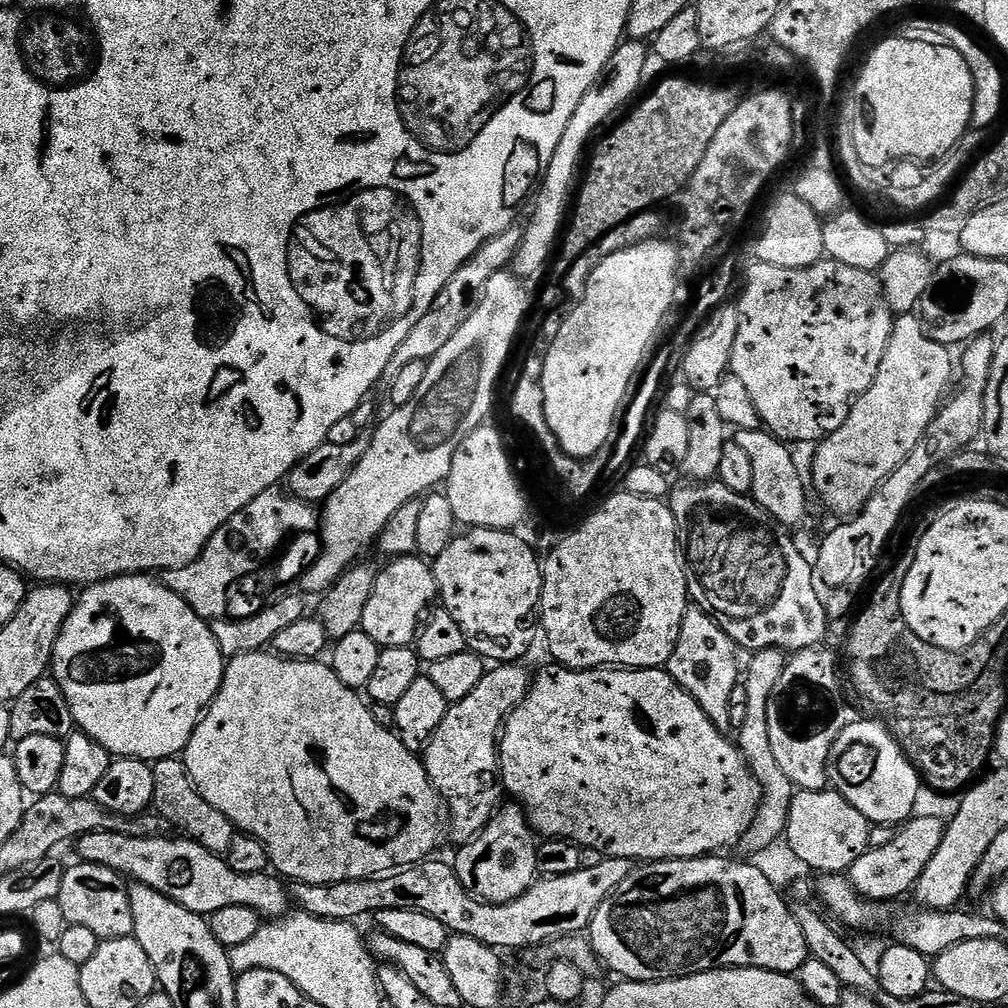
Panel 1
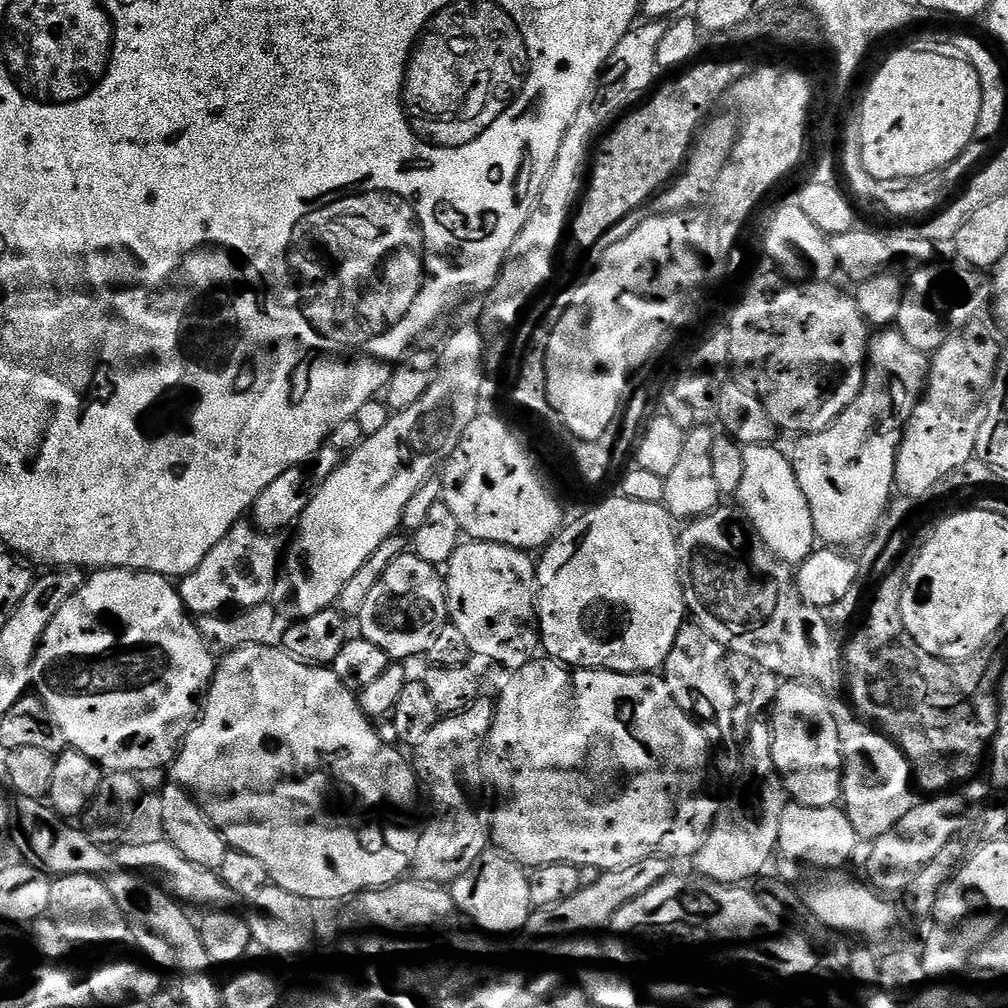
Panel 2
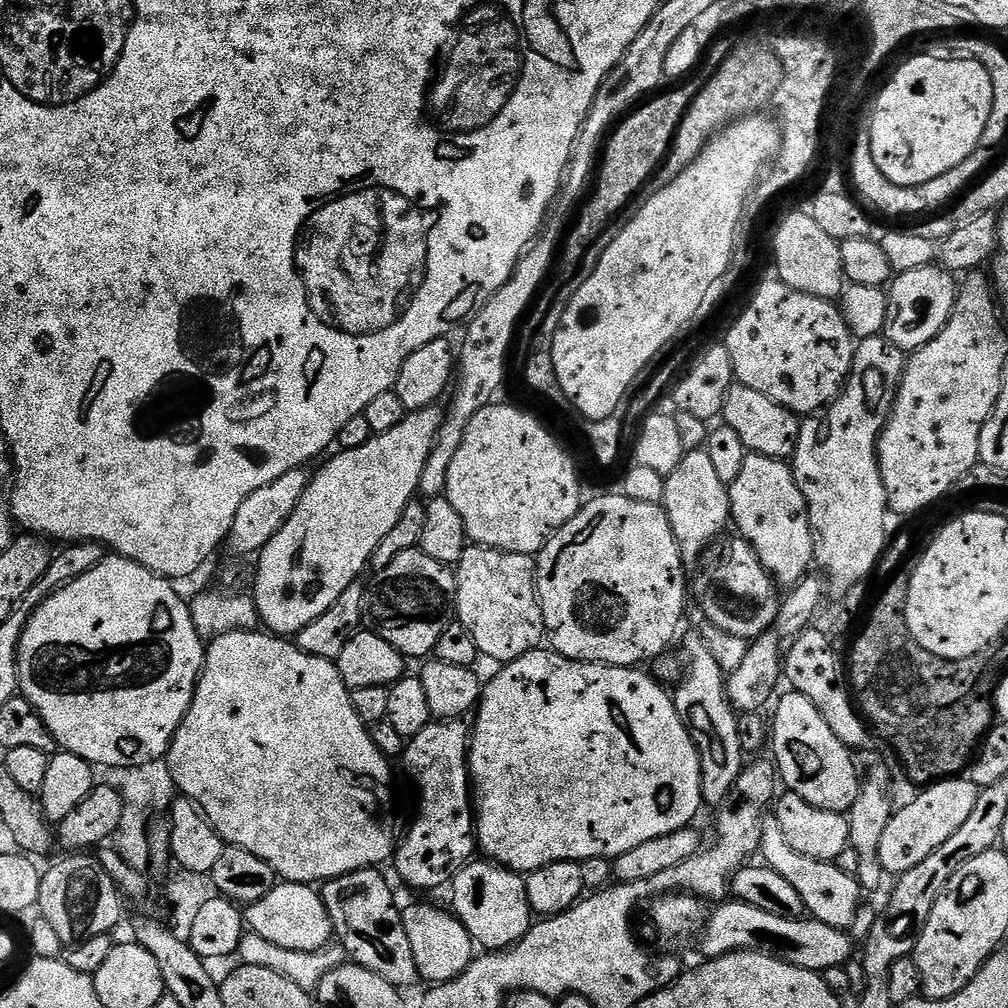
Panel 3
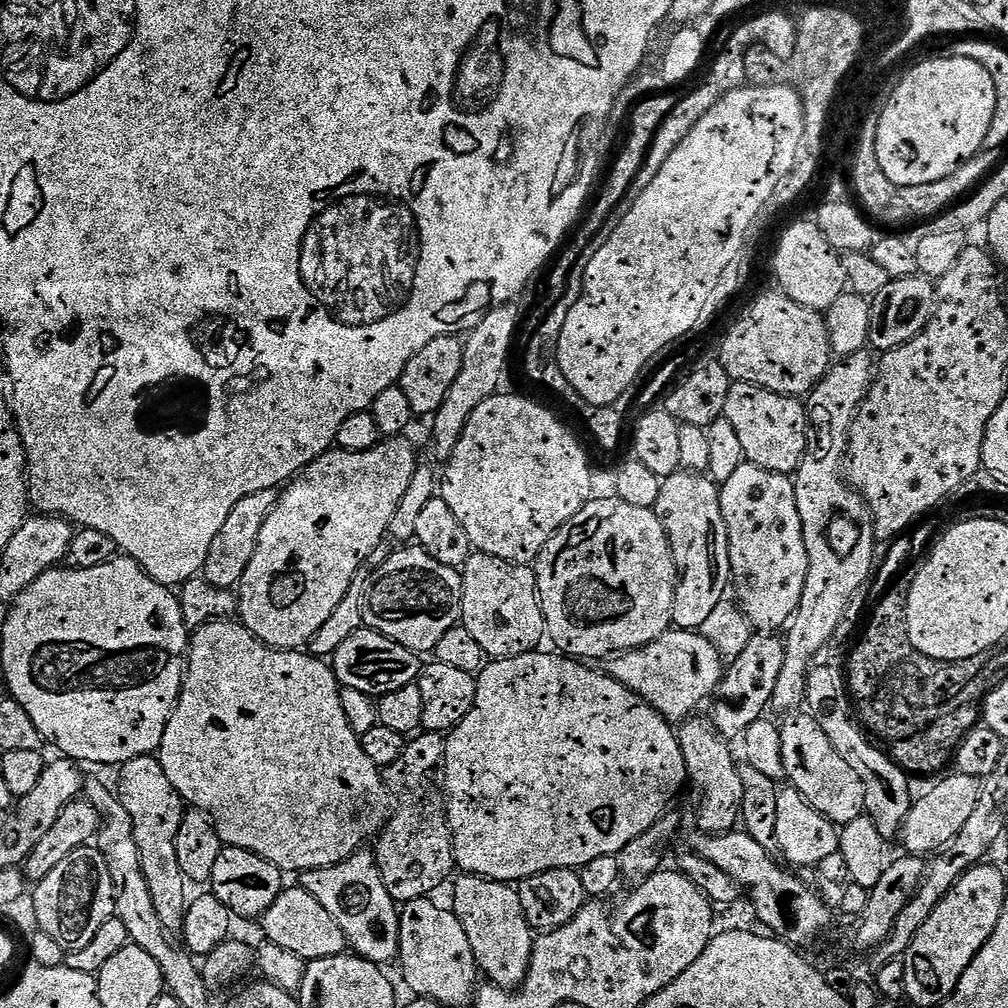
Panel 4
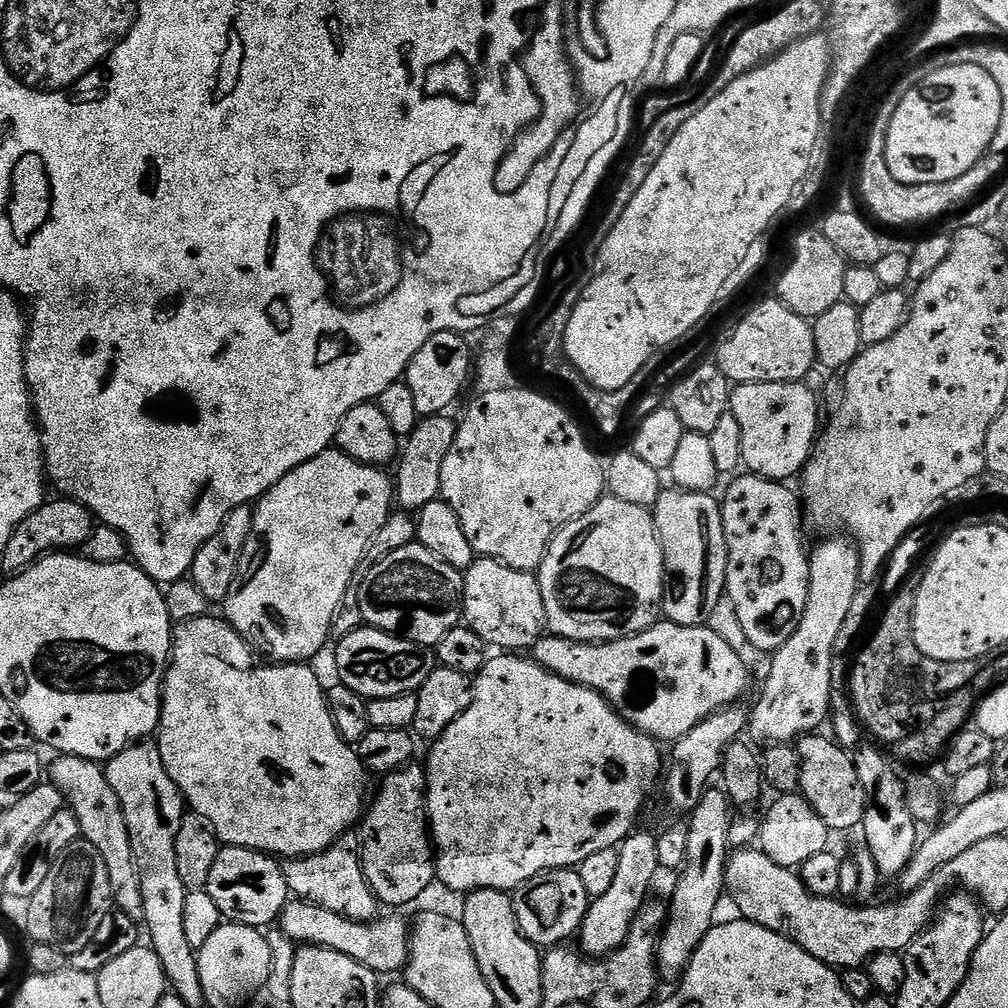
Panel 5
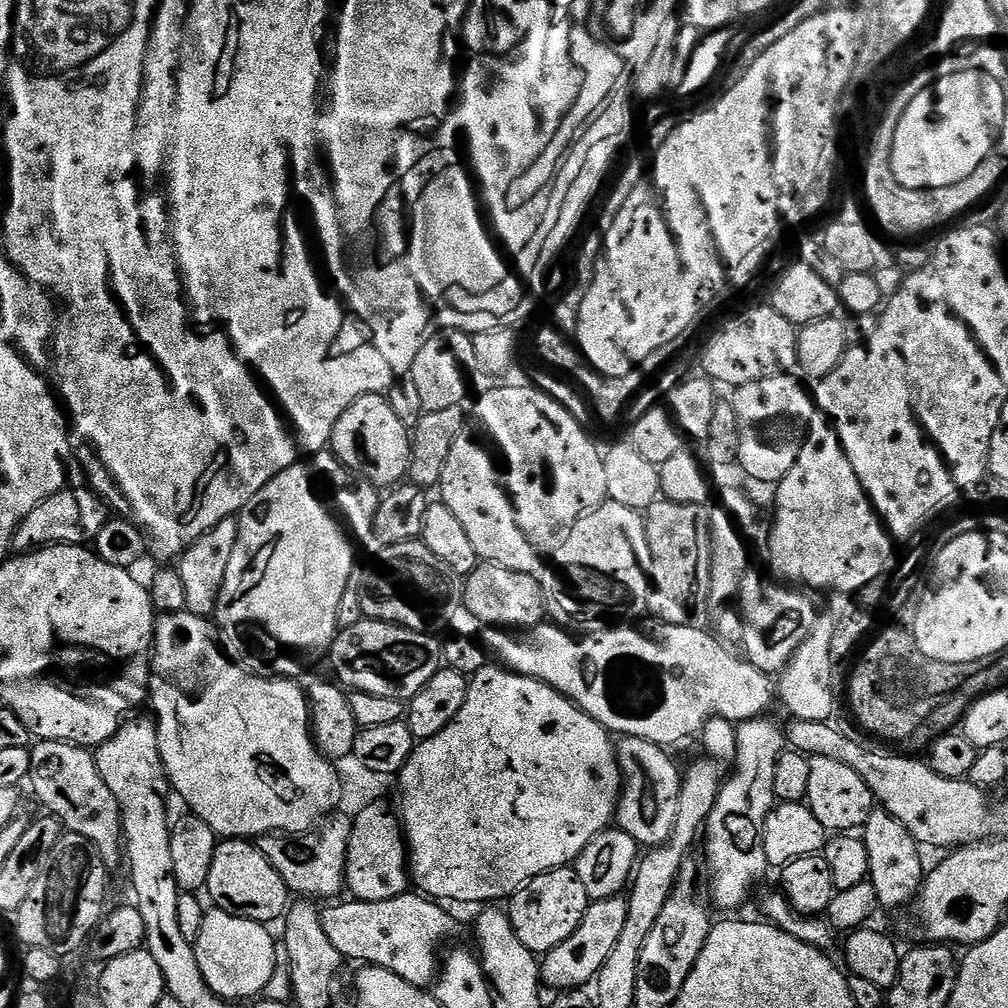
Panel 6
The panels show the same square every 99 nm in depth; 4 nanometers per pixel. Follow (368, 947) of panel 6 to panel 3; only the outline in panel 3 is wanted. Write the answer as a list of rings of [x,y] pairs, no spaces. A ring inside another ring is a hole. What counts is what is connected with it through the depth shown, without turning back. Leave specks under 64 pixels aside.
[[[277,883],[266,898],[247,905],[243,913],[252,934],[260,935],[284,950],[318,951],[329,946],[334,936],[323,895],[310,884]]]

